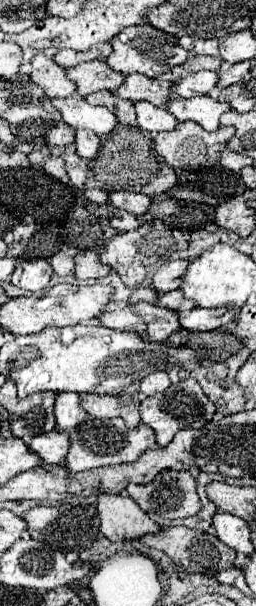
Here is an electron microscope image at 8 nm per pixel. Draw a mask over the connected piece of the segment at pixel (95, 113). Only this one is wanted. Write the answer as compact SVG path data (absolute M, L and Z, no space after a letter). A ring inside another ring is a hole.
M73 96L63 98L63 100L53 100L55 108L61 112L63 120L73 126L73 128L89 128L93 130L99 138L111 134L119 120L115 114L111 114L111 110L103 108L103 106L91 106L85 100L77 100Z

